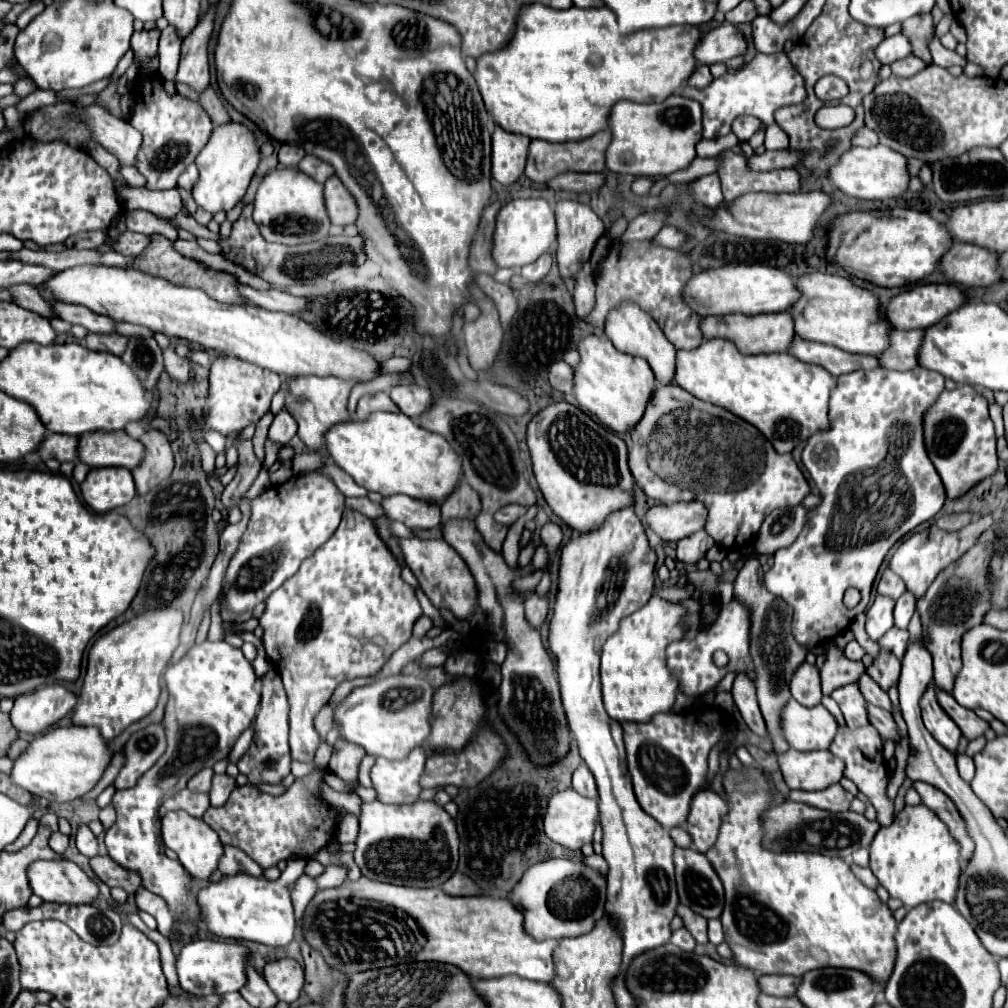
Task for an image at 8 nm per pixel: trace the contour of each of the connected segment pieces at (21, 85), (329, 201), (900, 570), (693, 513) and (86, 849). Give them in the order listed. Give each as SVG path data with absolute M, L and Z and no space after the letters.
M28 77L14 83L14 95L18 95L18 97L26 97L26 95L30 95L32 91L36 91L36 85L34 85L32 79L28 79Z
M336 175L324 183L324 203L332 225L350 225L358 217L356 203Z
M986 515L978 521L972 521L970 525L962 527L960 531L948 533L948 531L940 531L934 525L924 527L922 531L916 531L914 535L910 535L906 541L902 541L890 561L890 569L900 575L906 583L906 589L914 595L914 597L922 597L928 591L928 585L932 585L934 577L938 577L940 571L944 571L950 563L954 563L956 559L960 559L974 543L976 539L992 525L992 517Z
M700 501L658 505L646 513L646 523L662 537L662 541L670 543L704 529L706 519L708 509Z
M80 825L76 831L76 847L82 855L94 857L98 851L98 843L94 839L94 833L88 829L88 825Z

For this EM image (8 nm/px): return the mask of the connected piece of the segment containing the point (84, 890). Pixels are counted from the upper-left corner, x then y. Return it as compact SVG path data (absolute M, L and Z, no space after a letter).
M34 861L26 871L32 893L44 901L56 903L92 903L98 899L98 887L72 861Z

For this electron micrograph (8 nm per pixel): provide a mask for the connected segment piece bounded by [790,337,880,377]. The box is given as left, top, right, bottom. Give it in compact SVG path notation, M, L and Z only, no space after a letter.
M796 337L796 341L792 343L790 353L804 363L814 363L814 365L824 367L834 377L840 377L844 373L852 373L858 369L878 369L880 367L878 357L846 353L834 345L804 341L800 337Z

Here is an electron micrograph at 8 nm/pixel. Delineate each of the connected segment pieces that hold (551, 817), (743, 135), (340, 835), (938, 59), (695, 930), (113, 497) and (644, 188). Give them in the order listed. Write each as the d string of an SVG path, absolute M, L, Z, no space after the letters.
M566 789L552 795L548 801L544 831L554 843L566 849L578 851L582 845L592 843L592 835L598 823L598 799L588 799L574 789Z
M738 117L732 123L732 133L736 133L736 137L740 141L748 141L762 127L764 127L764 123L760 119L756 119L756 117Z
M348 813L339 823L337 829L337 840L340 844L353 843L356 840L359 831L358 817Z
M934 37L934 39L928 43L928 49L930 49L930 53L932 53L934 63L940 65L940 67L946 67L946 69L948 69L948 67L952 67L952 65L960 65L960 67L966 65L966 59L960 57L956 51L950 51L950 49L942 47L942 43L938 41L938 37Z
M686 905L678 907L678 915L684 919L684 927L692 933L692 937L696 939L696 943L706 945L708 943L708 927L706 927L706 919L696 915L692 909L688 909Z
M124 467L90 469L80 485L84 501L96 511L106 513L130 503L136 497L132 473Z
M638 177L632 183L631 190L634 192L634 194L642 196L650 191L655 181L656 180L652 178Z

